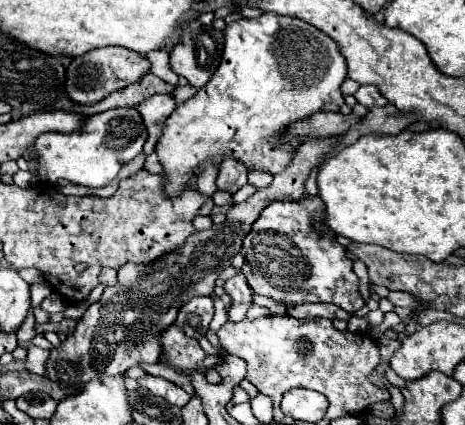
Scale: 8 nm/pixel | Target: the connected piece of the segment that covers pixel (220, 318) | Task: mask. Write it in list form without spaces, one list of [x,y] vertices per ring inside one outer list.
[[[213,294],[212,298],[214,300],[215,312],[213,320],[211,321],[206,333],[206,337],[212,345],[222,349],[218,337],[216,336],[216,332],[227,321],[227,310],[225,304],[216,295]]]

